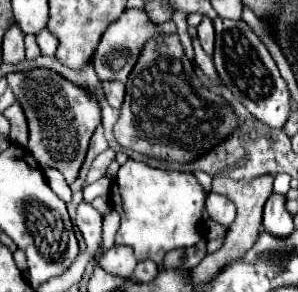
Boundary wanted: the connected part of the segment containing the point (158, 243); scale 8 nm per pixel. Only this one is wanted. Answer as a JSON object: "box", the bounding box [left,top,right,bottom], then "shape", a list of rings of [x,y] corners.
{"box":[110,159,204,265],"shape":[[[128,159],[120,167],[110,189],[112,207],[122,219],[116,233],[116,245],[132,247],[138,261],[152,259],[156,265],[162,265],[168,251],[192,247],[202,239],[204,197],[204,189],[192,173],[162,171],[148,167],[142,161]]]}

